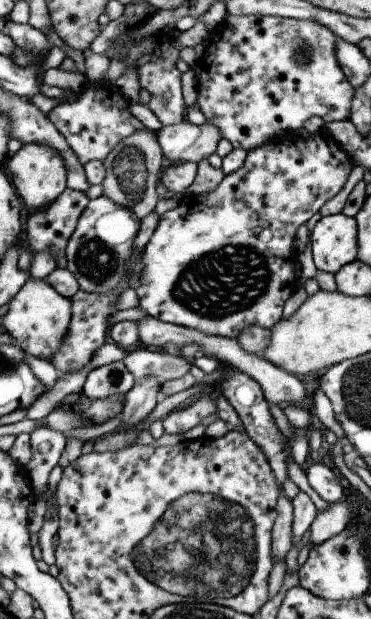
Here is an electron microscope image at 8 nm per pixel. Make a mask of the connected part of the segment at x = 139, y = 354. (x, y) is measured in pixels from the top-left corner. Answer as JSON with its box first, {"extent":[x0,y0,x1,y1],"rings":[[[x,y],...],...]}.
{"extent":[122,349,192,385],"rings":[[[129,349],[129,354],[122,361],[135,376],[135,379],[154,378],[160,385],[173,378],[185,376],[192,365],[191,359],[183,355],[171,355],[167,351],[151,352],[148,349]]]}

